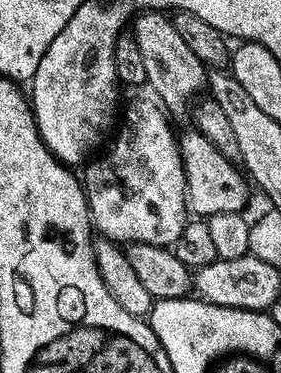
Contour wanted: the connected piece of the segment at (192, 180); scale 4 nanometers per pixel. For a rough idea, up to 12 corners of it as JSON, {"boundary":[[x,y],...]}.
{"boundary":[[202,133],[180,134],[194,216],[245,211],[248,180]]}

